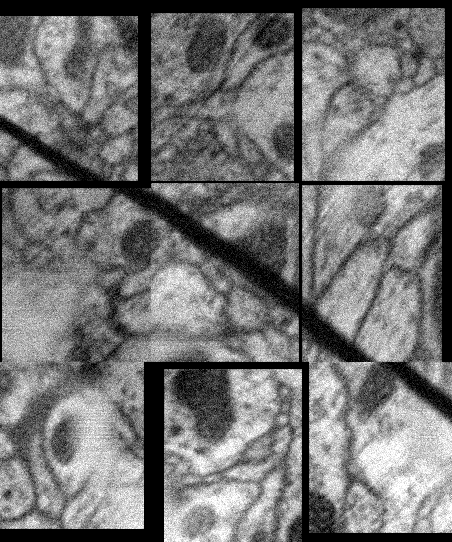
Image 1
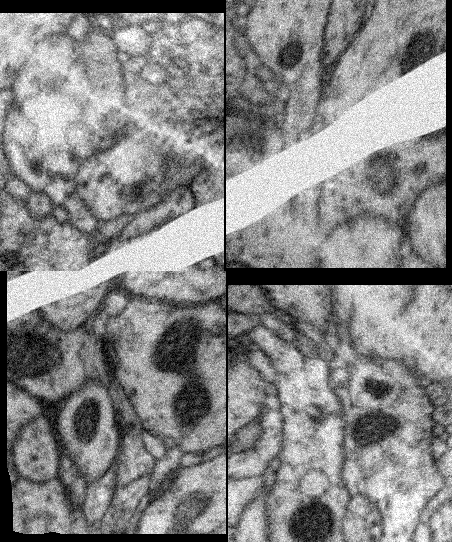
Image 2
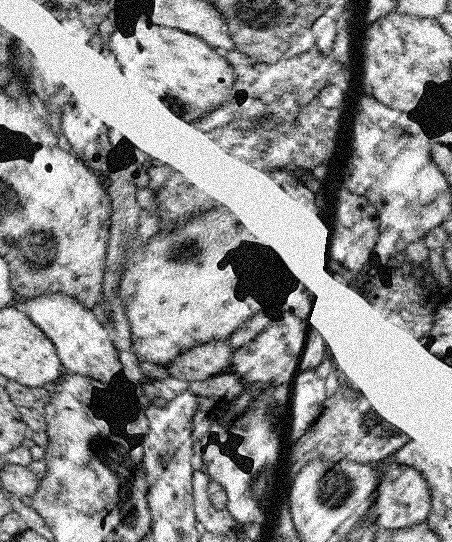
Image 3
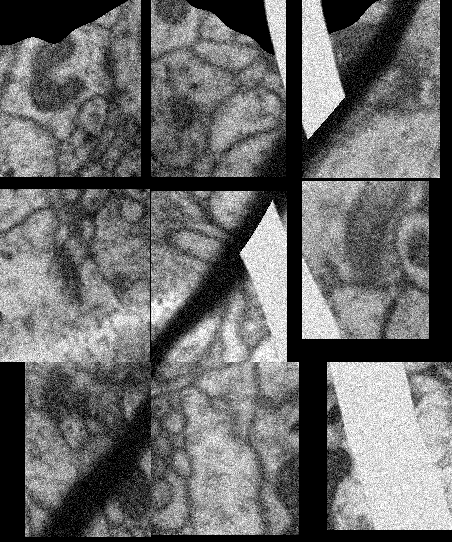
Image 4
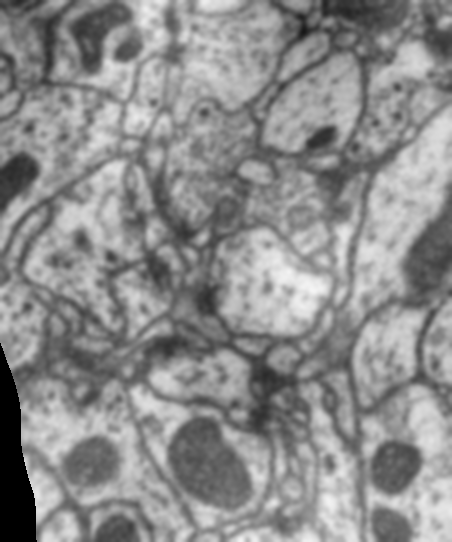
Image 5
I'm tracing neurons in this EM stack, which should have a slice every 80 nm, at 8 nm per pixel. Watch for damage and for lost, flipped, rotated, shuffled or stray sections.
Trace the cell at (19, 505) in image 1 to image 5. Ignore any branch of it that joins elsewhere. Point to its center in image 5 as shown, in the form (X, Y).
(60, 541)

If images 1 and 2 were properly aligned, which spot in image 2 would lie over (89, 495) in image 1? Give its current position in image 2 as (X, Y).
(109, 474)

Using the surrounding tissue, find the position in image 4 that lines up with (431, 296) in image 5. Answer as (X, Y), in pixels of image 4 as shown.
(381, 292)

